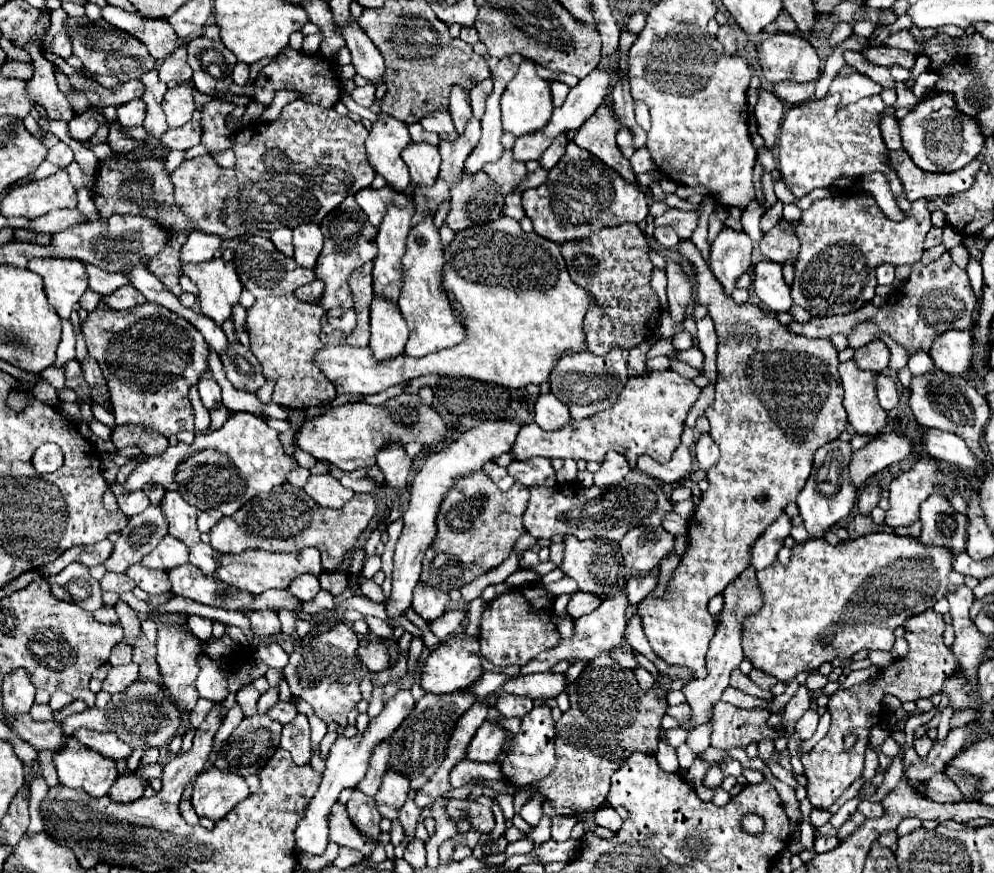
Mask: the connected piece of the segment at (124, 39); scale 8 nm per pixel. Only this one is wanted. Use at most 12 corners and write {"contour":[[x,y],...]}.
{"contour":[[71,19],[73,55],[125,83],[157,69],[139,39],[103,19]]}

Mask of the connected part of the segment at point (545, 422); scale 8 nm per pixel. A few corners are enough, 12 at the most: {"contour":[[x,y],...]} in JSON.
{"contour":[[539,395],[535,423],[561,429],[569,409],[555,395]]}

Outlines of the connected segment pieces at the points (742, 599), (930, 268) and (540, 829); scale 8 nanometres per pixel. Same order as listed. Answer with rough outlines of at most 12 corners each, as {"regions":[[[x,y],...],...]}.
{"regions":[[[743,571],[725,591],[725,605],[707,651],[705,679],[681,691],[693,727],[743,661],[743,619],[763,605],[757,571]],[[945,251],[913,265],[905,295],[855,315],[789,325],[805,337],[851,335],[873,321],[909,355],[971,329],[977,299]],[[543,815],[538,825],[526,834],[535,843],[550,837],[551,819]]]}

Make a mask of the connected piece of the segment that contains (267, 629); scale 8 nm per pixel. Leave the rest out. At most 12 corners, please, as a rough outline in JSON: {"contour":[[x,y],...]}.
{"contour":[[275,607],[253,611],[251,627],[257,635],[281,631]]}

